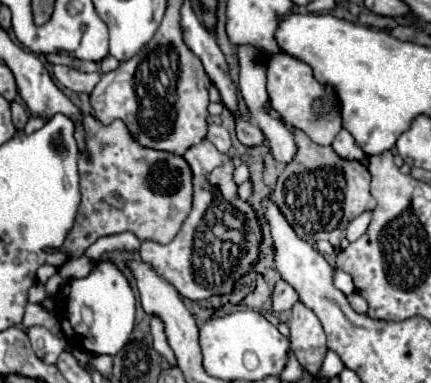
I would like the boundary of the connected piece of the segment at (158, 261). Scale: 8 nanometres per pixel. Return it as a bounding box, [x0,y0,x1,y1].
[141,138,261,300]

